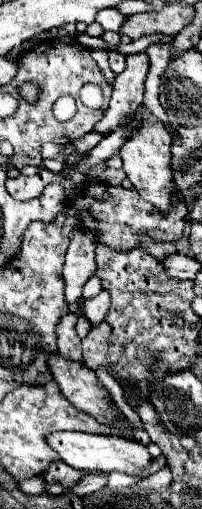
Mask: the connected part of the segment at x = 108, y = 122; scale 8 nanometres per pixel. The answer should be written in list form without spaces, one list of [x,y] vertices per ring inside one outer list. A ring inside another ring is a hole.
[[[138,52],[126,56],[126,70],[116,76],[114,90],[112,90],[112,100],[110,106],[104,114],[104,118],[96,124],[96,130],[102,134],[108,134],[122,126],[130,114],[134,114],[144,96],[144,80],[148,74],[148,54]]]

